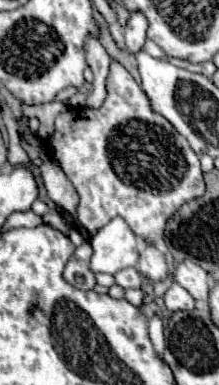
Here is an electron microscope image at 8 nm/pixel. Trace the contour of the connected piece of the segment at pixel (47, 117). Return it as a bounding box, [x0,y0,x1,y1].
[22,101,70,141]

